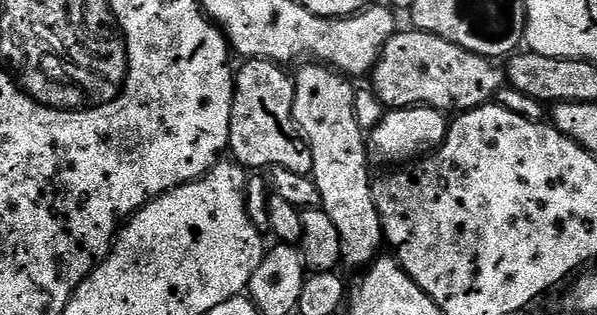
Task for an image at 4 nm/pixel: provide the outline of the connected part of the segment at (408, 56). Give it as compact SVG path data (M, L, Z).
M409 30L395 31L387 42L372 73L372 91L387 109L434 108L443 114L466 112L491 103L504 88L504 72L493 59L464 50L436 34Z

